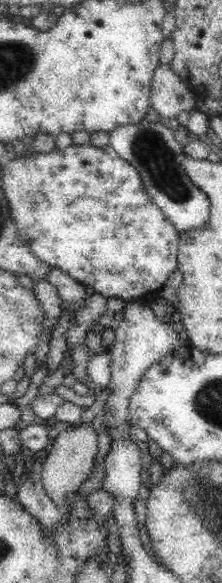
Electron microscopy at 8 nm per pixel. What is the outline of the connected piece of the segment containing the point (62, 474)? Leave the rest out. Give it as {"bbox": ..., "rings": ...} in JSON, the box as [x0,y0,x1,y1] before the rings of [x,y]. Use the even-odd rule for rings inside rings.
{"bbox":[40,424,98,513],"rings":[[[98,424],[91,427],[69,426],[49,446],[49,455],[41,466],[40,480],[46,497],[62,513],[67,508],[67,499],[79,489],[92,471],[93,459],[98,450],[97,428]]]}

